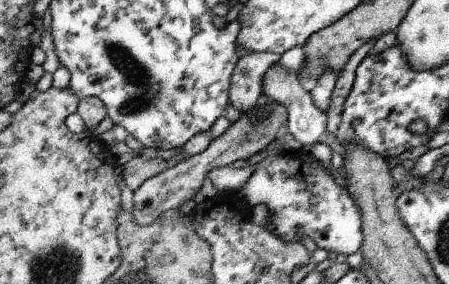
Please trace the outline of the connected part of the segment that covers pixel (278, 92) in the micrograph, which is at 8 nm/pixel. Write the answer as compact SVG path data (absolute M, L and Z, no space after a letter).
M276 63L271 64L263 72L260 96L285 106L288 116L288 133L293 136L293 140L297 140L299 144L302 144L302 147L306 144L315 144L315 142L321 143L321 136L323 136L326 131L325 128L327 128L325 126L325 113L313 106L310 92L305 91L299 85L298 77L293 72L277 66Z

